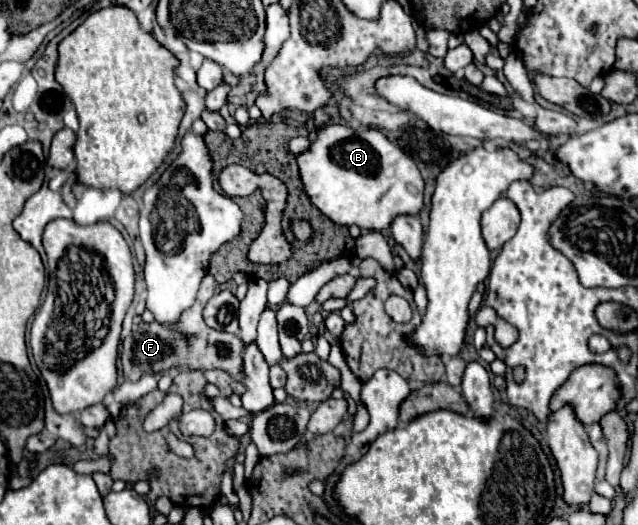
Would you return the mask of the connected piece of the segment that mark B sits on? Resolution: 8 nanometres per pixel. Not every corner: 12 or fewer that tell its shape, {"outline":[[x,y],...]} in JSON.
{"outline":[[332,123],[298,169],[338,225],[388,231],[424,181],[378,129]]}

